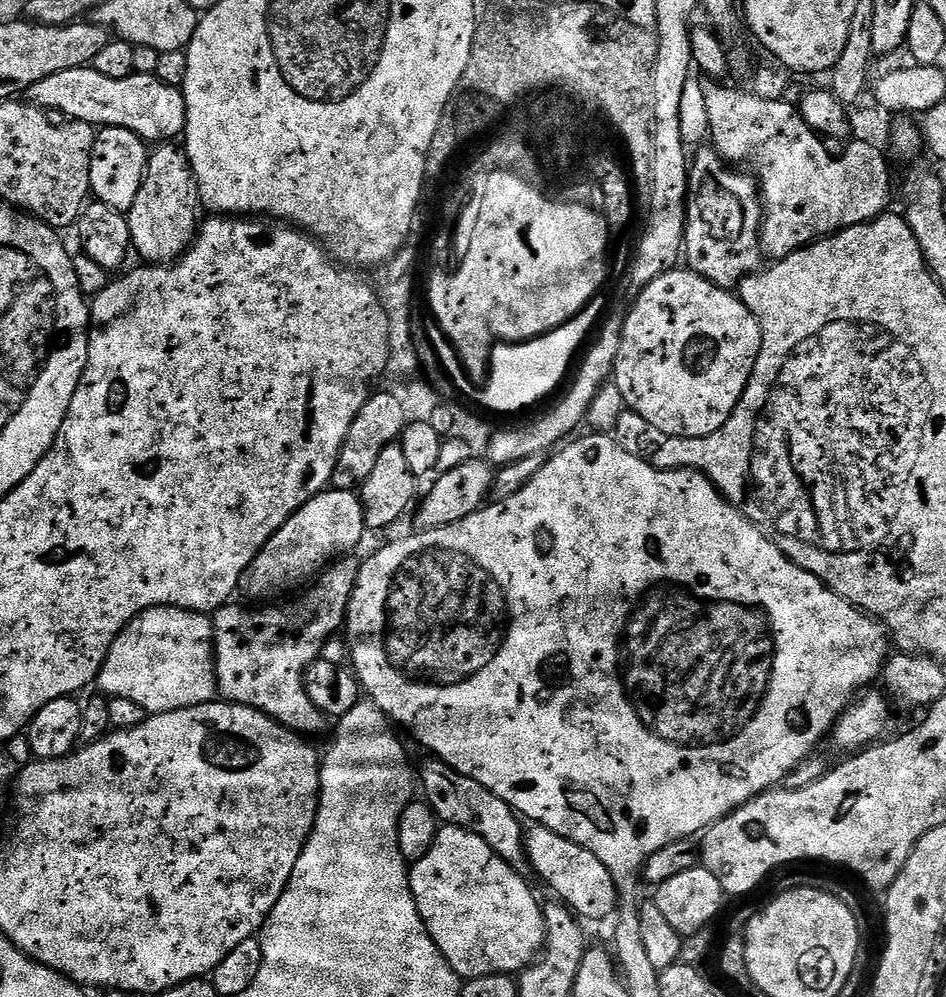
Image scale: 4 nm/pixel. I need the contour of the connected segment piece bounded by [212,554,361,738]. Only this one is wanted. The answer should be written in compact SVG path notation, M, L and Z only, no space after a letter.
M349 554L340 557L331 566L324 569L320 573L318 579L307 590L301 591L297 600L292 600L289 604L280 604L277 608L268 608L272 606L248 606L252 608L243 608L242 605L236 604L237 602L229 602L223 608L217 608L212 616L212 629L214 630L214 646L216 647L216 686L219 695L225 701L234 704L245 704L247 708L256 708L260 712L265 712L271 720L276 720L284 728L291 729L292 732L299 732L305 738L316 738L316 735L324 728L326 716L321 710L311 701L310 694L307 693L305 688L305 672L312 663L321 659L324 648L324 643L335 634L336 631L345 627L348 618L348 607L350 606L350 598L354 594L354 586L358 582L358 574L360 573L361 561L355 560L355 555Z

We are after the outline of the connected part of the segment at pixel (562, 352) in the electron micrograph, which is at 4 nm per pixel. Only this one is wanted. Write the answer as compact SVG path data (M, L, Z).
M596 284L588 300L584 300L572 316L564 316L564 320L549 328L529 336L495 336L490 340L482 376L476 378L476 386L480 387L480 398L476 404L488 407L492 412L520 412L546 399L563 382L580 343L595 326L596 315L600 312L597 302L606 294L605 288L606 284Z

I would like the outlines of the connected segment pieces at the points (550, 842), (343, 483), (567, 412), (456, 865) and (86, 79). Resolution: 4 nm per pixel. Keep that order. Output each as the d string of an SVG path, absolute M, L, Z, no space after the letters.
M532 824L524 838L524 850L528 853L531 869L540 874L577 917L585 921L604 920L617 911L616 879L594 854L590 854L590 850L586 850L586 846L578 846L578 842L570 842L570 838L562 838L546 826Z
M383 390L371 393L351 423L348 438L340 451L335 474L332 476L333 487L337 491L353 491L364 484L374 470L382 450L399 439L406 424L402 405L392 394Z
M618 315L610 319L605 324L596 344L585 356L578 376L566 396L555 406L554 410L544 415L538 424L532 424L516 430L502 430L496 433L488 446L487 452L484 453L488 462L496 468L504 467L528 456L547 453L555 449L560 443L563 443L568 437L571 437L574 434L572 432L580 424L583 425L585 423L594 398L597 397L597 394L613 377L623 334L623 317Z
M453 824L441 827L440 833L434 838L434 846L426 854L426 858L415 861L411 865L410 875L412 878L412 893L418 906L418 914L430 934L430 938L438 946L438 950L446 958L446 962L454 971L461 981L477 980L483 976L507 976L509 974L519 974L535 961L538 953L543 949L546 943L546 933L544 931L544 910L541 901L536 901L536 896L532 893L530 885L524 881L525 877L511 868L498 853L478 834L474 834L471 828L459 828Z
M92 67L62 70L62 74L50 74L50 78L42 78L42 82L34 82L26 93L27 99L35 107L47 110L49 113L61 112L61 117L72 122L91 124L100 128L125 128L138 134L145 142L172 142L183 137L186 126L186 102L180 88L166 86L156 77L133 74L126 78L106 78L106 74L98 74Z

